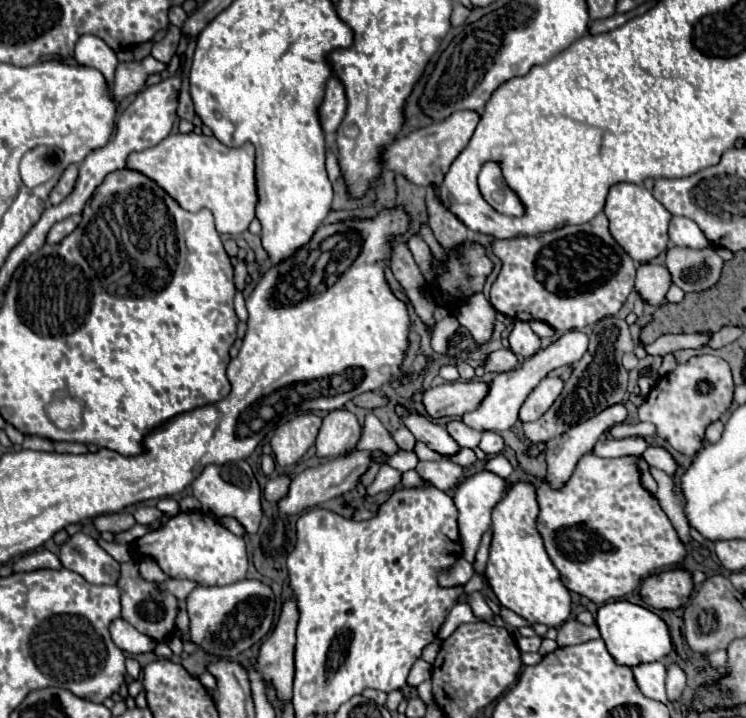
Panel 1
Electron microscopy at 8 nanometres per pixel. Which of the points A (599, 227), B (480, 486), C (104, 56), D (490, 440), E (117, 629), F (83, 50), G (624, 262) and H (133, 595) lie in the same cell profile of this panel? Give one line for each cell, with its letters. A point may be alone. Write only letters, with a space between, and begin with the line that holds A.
A G
B
C F
D
E
H

